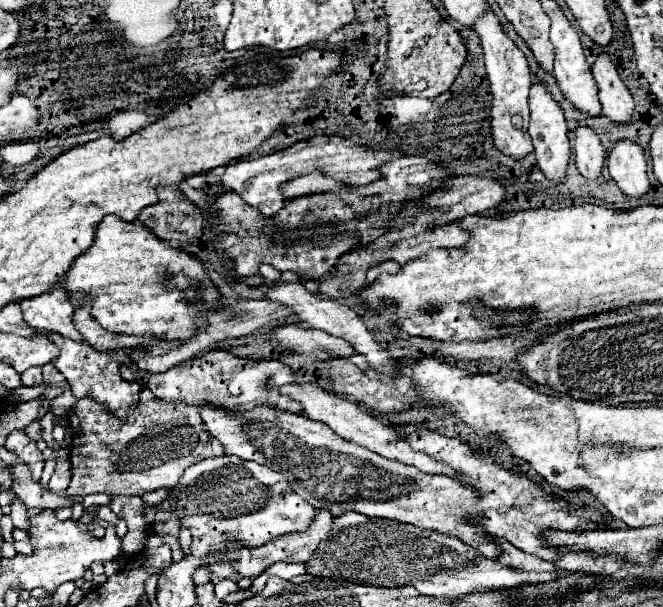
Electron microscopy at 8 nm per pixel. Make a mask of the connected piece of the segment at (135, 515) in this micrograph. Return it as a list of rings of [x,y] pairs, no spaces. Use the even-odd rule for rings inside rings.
[[[110,497],[108,507],[128,523],[128,537],[132,535],[144,535],[146,523],[144,523],[144,501],[142,497]]]

